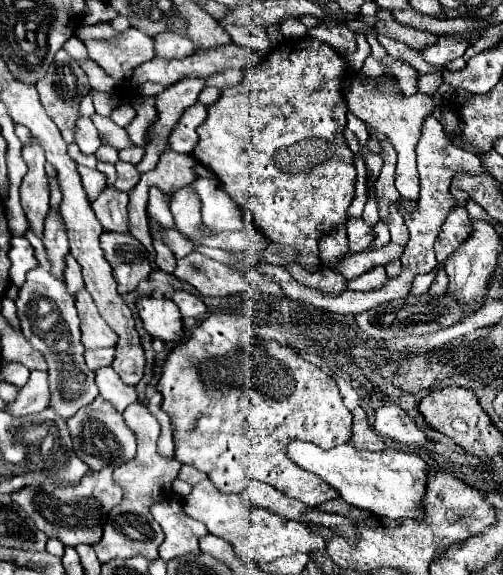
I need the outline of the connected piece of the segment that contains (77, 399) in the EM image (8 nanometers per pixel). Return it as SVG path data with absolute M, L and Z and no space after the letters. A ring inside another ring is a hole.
M28 230L26 238L36 250L36 258L40 262L38 268L30 270L26 276L26 284L20 288L20 298L16 300L18 318L22 326L22 334L26 340L42 352L48 362L48 378L50 378L50 408L58 416L72 418L82 406L88 406L98 396L98 386L94 382L94 372L84 362L84 346L80 342L80 320L76 314L74 298L66 292L64 282L56 280L48 270L50 262L46 260L46 248L42 240ZM40 302L50 302L50 310L40 310Z

